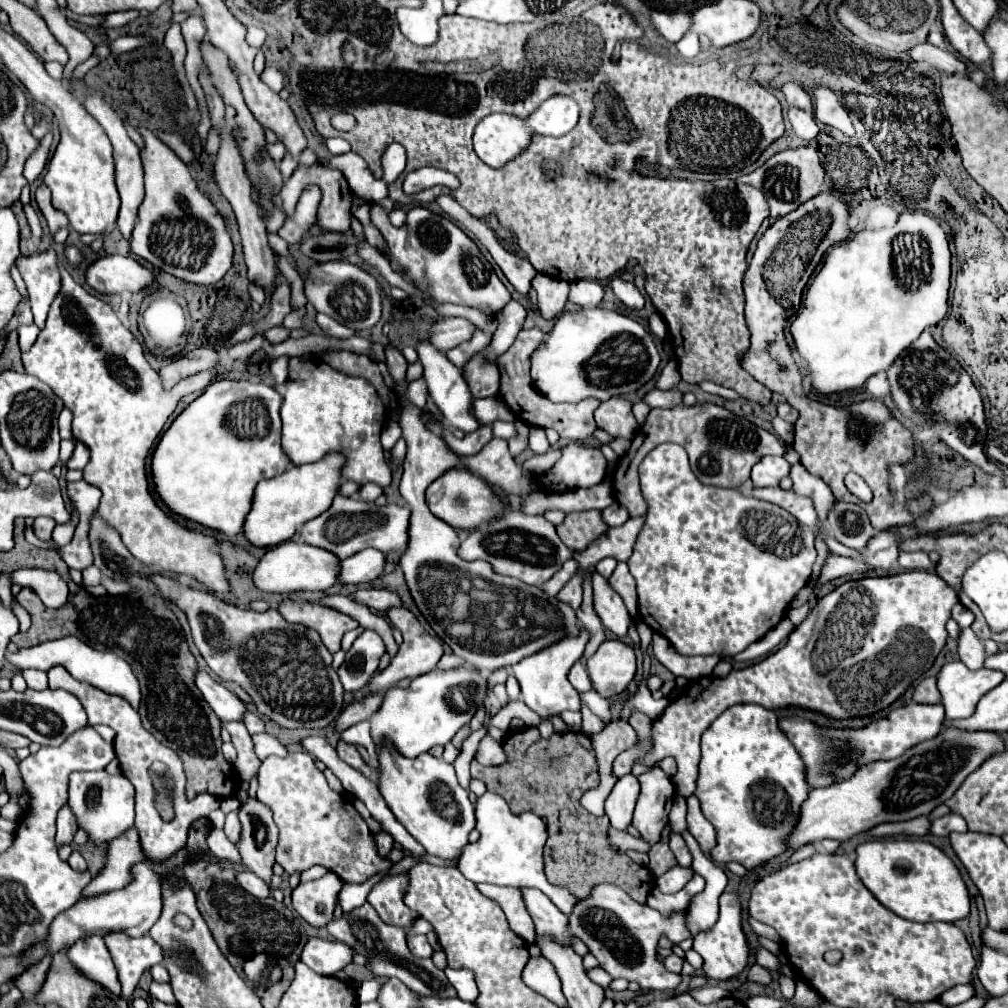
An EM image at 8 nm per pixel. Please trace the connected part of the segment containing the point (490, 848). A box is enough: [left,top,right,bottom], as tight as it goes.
[458,793,578,913]

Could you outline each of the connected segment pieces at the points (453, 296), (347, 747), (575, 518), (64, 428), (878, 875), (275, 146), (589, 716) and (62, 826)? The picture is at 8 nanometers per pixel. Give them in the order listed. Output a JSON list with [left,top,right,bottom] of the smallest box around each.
[[372,207,510,315],[338,741,376,781],[556,511,608,551],[58,409,72,439],[856,839,970,923],[262,141,286,163],[580,703,604,735],[56,805,78,845]]

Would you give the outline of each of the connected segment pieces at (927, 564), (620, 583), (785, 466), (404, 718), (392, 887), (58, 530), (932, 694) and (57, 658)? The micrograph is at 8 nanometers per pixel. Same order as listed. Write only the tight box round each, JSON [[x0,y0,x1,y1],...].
[[898,551,936,571],[608,563,638,619],[752,457,790,487],[370,667,488,757],[368,873,418,927],[52,509,78,545],[914,677,940,703],[6,637,140,709]]

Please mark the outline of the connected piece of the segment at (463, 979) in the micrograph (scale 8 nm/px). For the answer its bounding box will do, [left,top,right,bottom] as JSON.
[444,967,480,1001]

